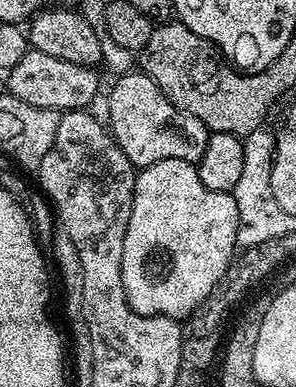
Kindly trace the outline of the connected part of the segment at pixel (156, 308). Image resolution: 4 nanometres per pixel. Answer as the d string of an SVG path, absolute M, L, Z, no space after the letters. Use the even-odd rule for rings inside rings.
M170 158L162 162L154 162L149 168L139 169L136 173L136 185L132 191L130 222L126 230L122 262L120 263L122 266L122 282L126 290L128 304L139 316L168 316L177 322L191 316L201 304L207 301L209 296L217 291L218 285L225 279L229 264L233 261L234 253L238 248L236 235L239 232L239 228L238 206L235 204L233 193L206 190L206 186L202 186L202 178L196 172L196 165L190 162L182 162L178 158Z

